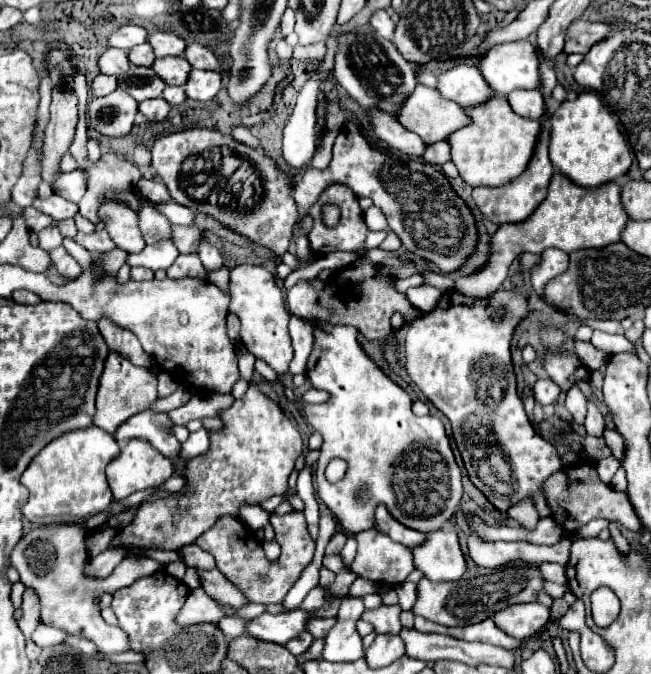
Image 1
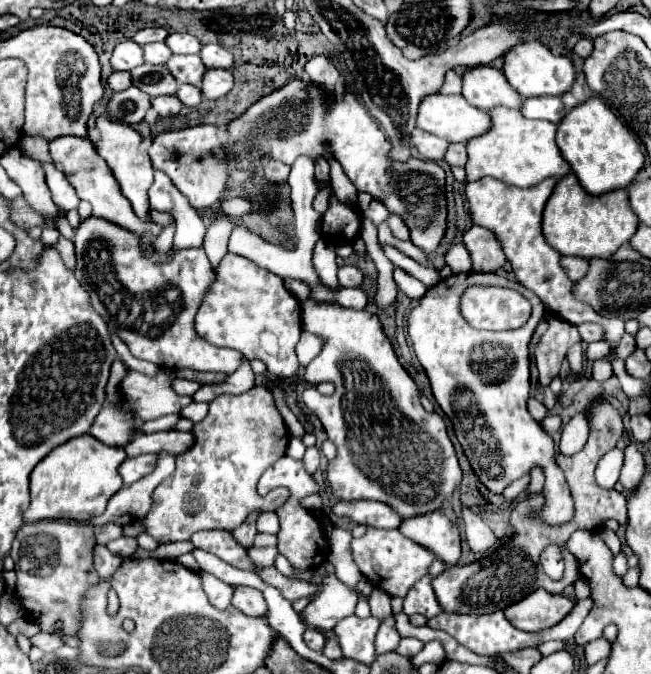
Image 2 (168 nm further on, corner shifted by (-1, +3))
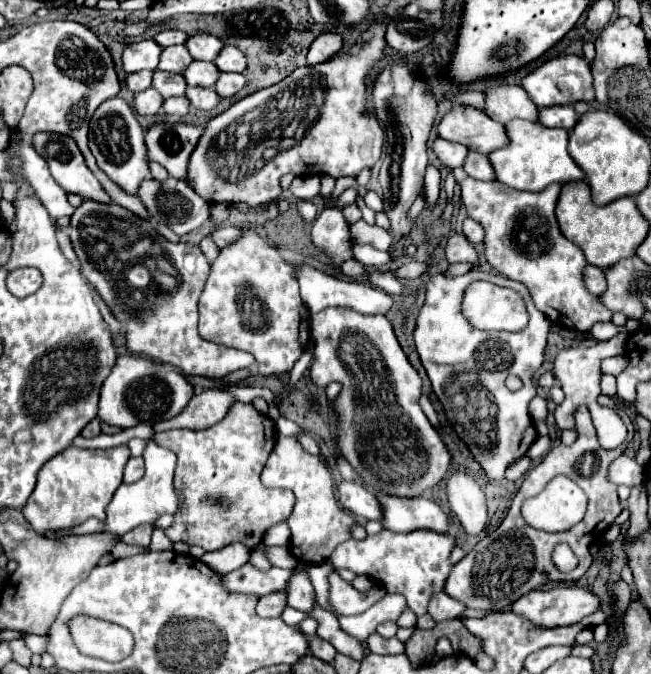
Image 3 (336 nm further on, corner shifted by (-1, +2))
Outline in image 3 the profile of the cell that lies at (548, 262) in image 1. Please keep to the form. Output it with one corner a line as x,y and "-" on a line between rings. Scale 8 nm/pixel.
587,265
583,269
583,281
587,285
587,291
593,293
595,297
599,297
605,291
605,275
603,275
603,269
599,269
595,265

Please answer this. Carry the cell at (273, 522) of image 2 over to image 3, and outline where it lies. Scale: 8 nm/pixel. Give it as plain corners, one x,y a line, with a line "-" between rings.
281,521
279,525
273,525
265,535
263,535
265,545
289,545
289,525

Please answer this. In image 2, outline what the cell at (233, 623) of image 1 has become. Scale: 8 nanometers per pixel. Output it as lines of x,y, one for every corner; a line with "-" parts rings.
341,500
331,507
331,512
373,528
397,528
401,524
401,516
391,506
375,500
353,500
353,502

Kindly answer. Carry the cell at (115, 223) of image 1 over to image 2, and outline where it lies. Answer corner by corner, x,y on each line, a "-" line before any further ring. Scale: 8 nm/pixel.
79,136
55,138
49,142
49,156
55,162
55,166
67,176
77,196
81,200
87,200
93,206
93,216
103,216
115,224
123,224
123,228
135,234
143,234
143,232
149,232
149,228
153,228
151,222
135,216
129,200
119,192
119,184
111,176
111,170
107,168
105,160
101,160
101,156
95,152
95,146
89,140

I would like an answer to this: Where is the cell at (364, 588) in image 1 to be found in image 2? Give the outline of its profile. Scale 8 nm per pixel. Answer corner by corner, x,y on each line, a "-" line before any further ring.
331,562
323,564
323,590
321,594
301,612
303,620
309,628
325,628
331,630
339,620
353,616
357,604
357,592
343,584

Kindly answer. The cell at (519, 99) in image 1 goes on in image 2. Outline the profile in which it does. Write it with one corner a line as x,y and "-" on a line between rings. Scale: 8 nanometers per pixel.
543,96
543,100
525,100
521,114
535,120
549,120
559,124
563,116
567,114
567,108
563,106
561,98
557,96

